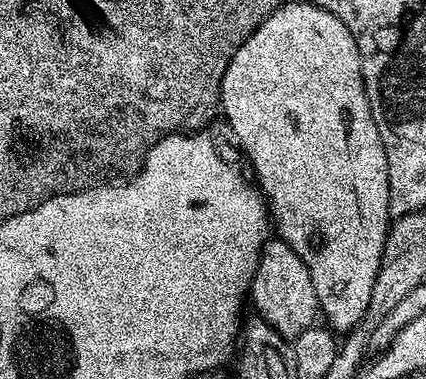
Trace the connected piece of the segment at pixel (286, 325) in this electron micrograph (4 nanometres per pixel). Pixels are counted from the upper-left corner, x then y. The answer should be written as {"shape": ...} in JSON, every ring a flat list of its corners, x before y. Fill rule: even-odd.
{"shape":[[279,236,271,237,262,248,256,274,251,280,250,300,252,304,254,302,254,310,257,315,264,317,280,335,289,340,293,340,302,334,304,330,313,327,317,323,316,318,318,319,320,314,315,286,312,285,312,278,308,274,307,266,292,246,288,246]]}

